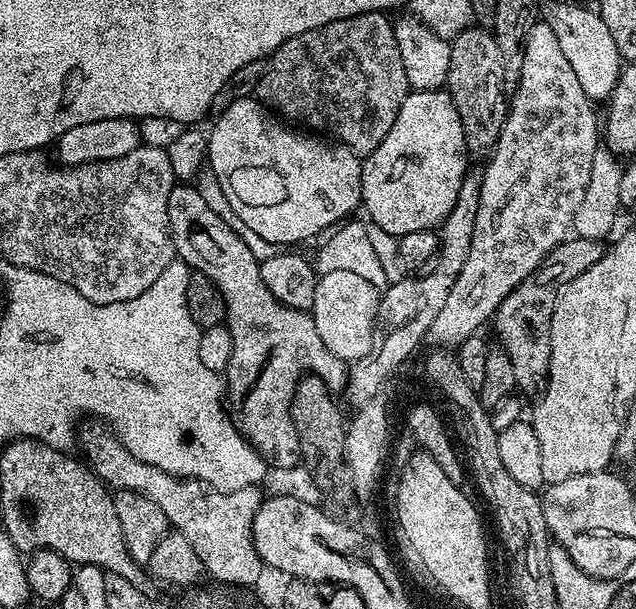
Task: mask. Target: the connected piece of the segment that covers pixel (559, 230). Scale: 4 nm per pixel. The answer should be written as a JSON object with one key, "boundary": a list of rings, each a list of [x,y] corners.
{"boundary":[[[532,22],[525,36],[524,50],[521,79],[511,91],[502,132],[490,151],[492,159],[482,170],[484,179],[470,254],[466,256],[466,264],[462,264],[462,272],[458,272],[458,280],[454,280],[454,288],[450,288],[446,304],[442,304],[442,312],[434,316],[434,324],[428,329],[427,341],[436,342],[432,344],[440,348],[459,347],[475,335],[479,326],[495,315],[502,300],[510,296],[515,286],[522,284],[530,272],[540,267],[545,256],[569,237],[582,196],[586,196],[586,184],[590,184],[590,164],[594,164],[594,156],[602,142],[601,127],[596,127],[593,99],[582,92],[582,84],[578,84],[578,76],[574,76],[574,68],[570,68],[570,60],[566,60],[558,36],[554,36],[545,22]]]}

